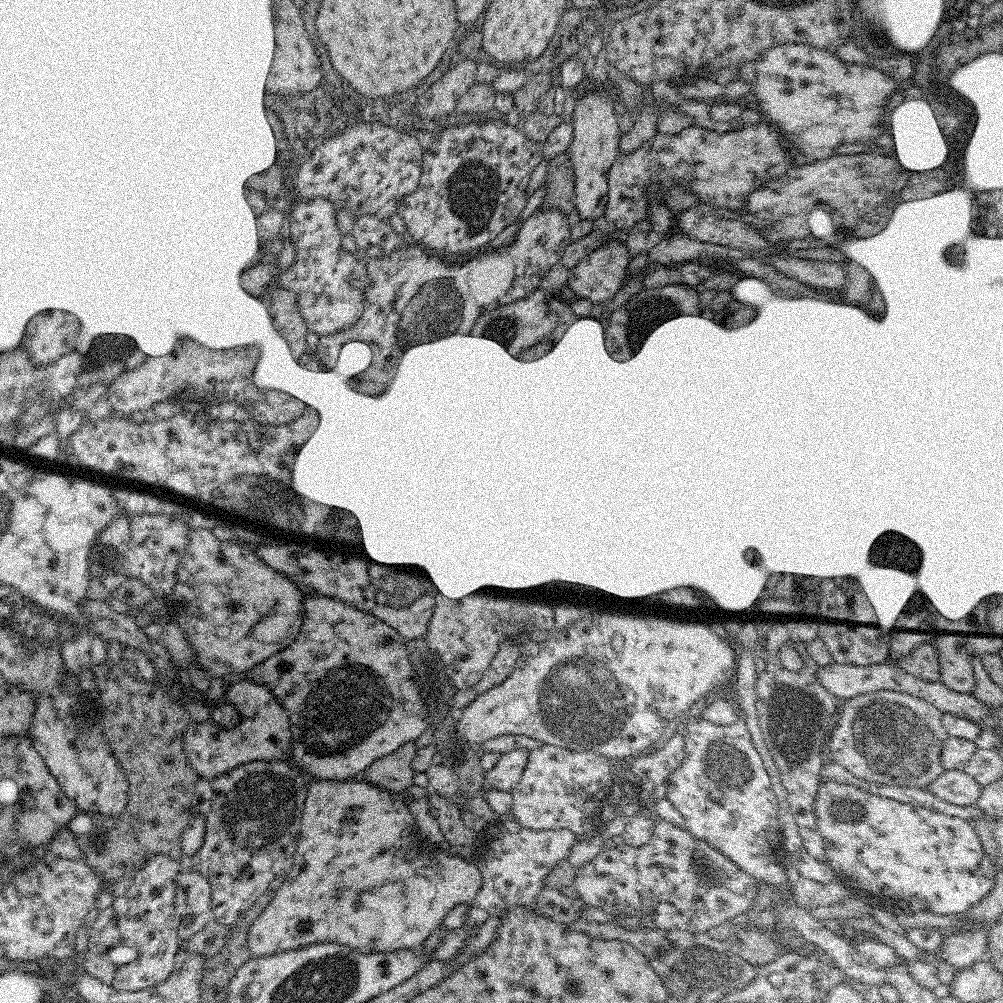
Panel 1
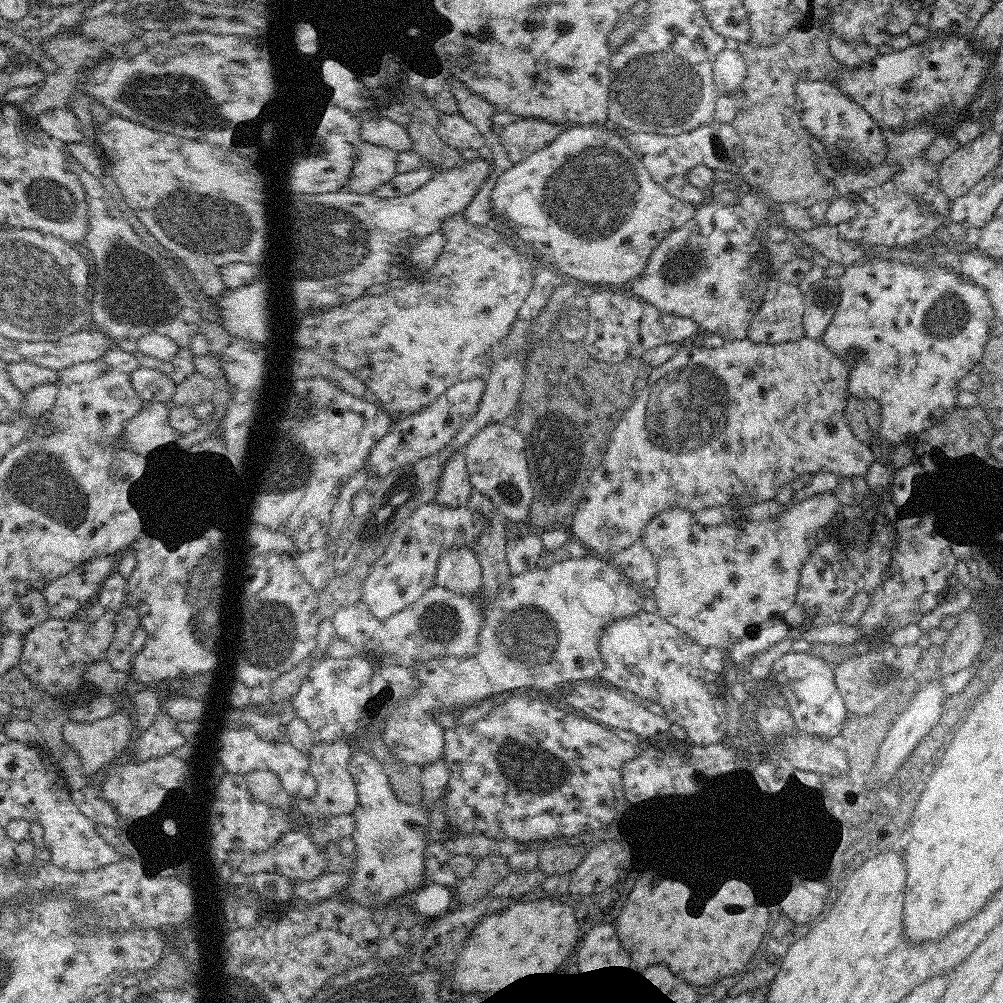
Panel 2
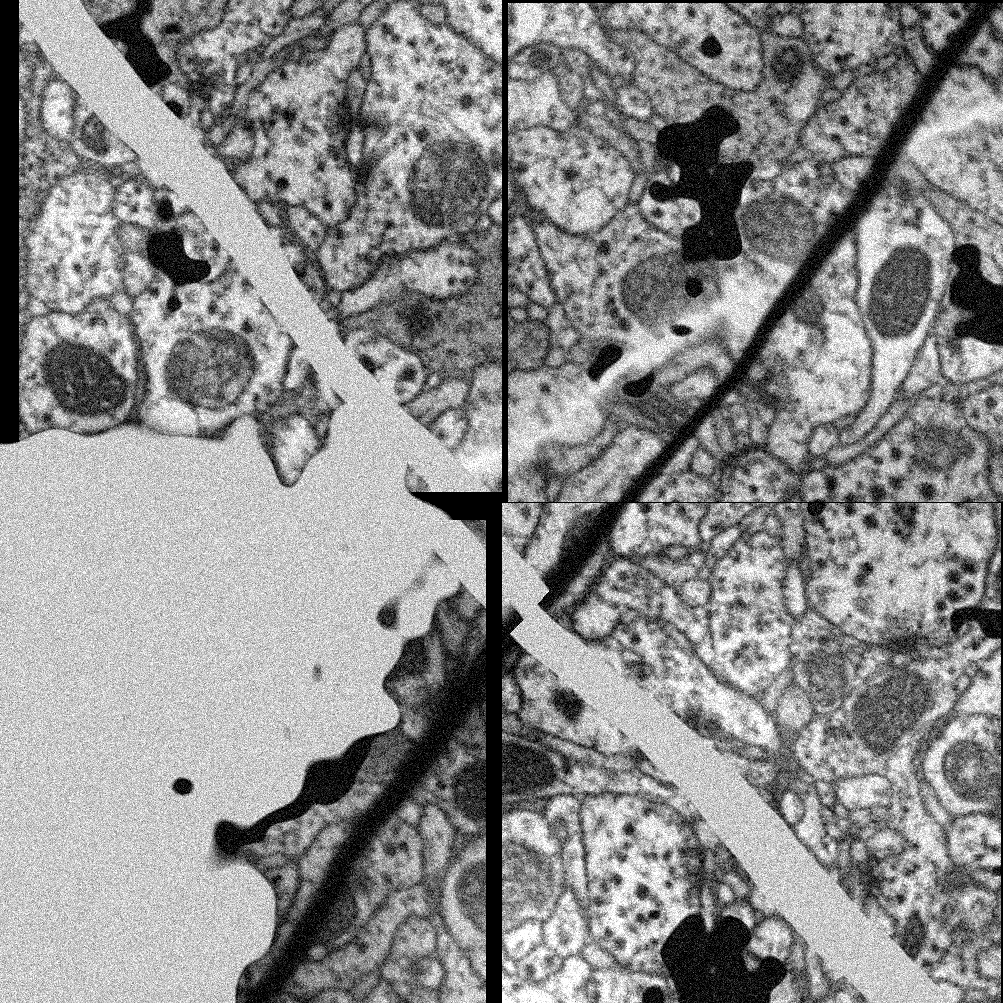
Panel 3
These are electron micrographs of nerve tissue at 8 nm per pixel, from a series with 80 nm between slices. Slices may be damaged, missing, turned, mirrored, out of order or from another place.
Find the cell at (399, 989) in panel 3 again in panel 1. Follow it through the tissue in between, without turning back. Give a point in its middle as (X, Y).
(924, 665)

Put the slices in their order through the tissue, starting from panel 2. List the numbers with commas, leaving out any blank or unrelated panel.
2, 1, 3

